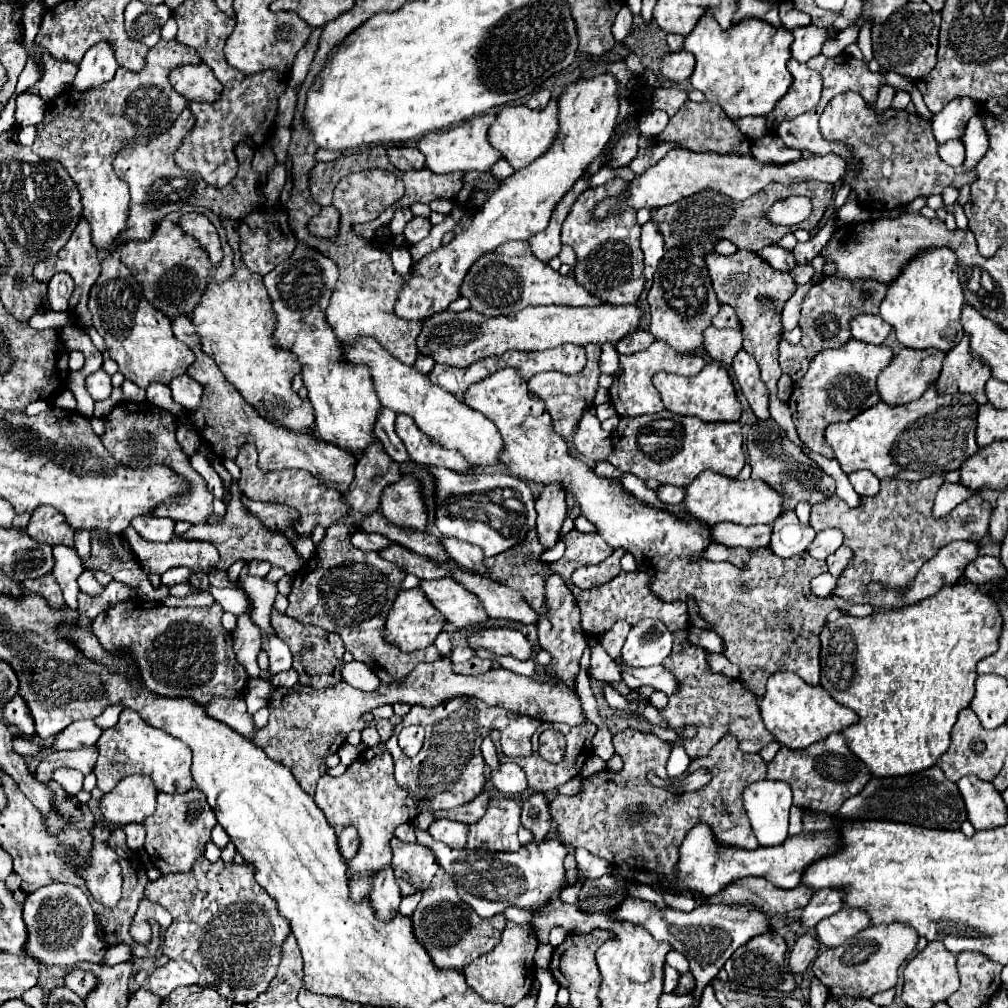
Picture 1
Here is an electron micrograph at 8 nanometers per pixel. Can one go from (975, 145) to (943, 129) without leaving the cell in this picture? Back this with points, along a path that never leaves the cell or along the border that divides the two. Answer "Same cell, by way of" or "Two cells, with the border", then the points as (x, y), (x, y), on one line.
Two cells, with the border (961, 139), (966, 122), (968, 122), (968, 120), (970, 120), (972, 116), (975, 116), (977, 113), (981, 111)

